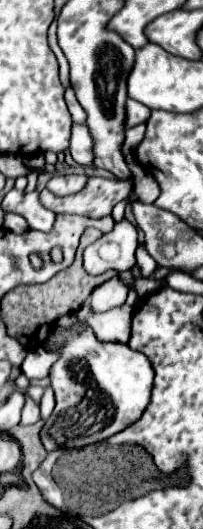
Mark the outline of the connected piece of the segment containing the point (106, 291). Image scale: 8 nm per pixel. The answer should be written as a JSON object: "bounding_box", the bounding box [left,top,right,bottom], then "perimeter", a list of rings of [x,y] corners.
{"bounding_box":[90,278,128,312],"perimeter":[[[112,278],[112,280],[100,284],[92,292],[90,306],[94,312],[106,312],[116,306],[122,306],[126,302],[126,296],[128,296],[128,288],[118,278]]]}

